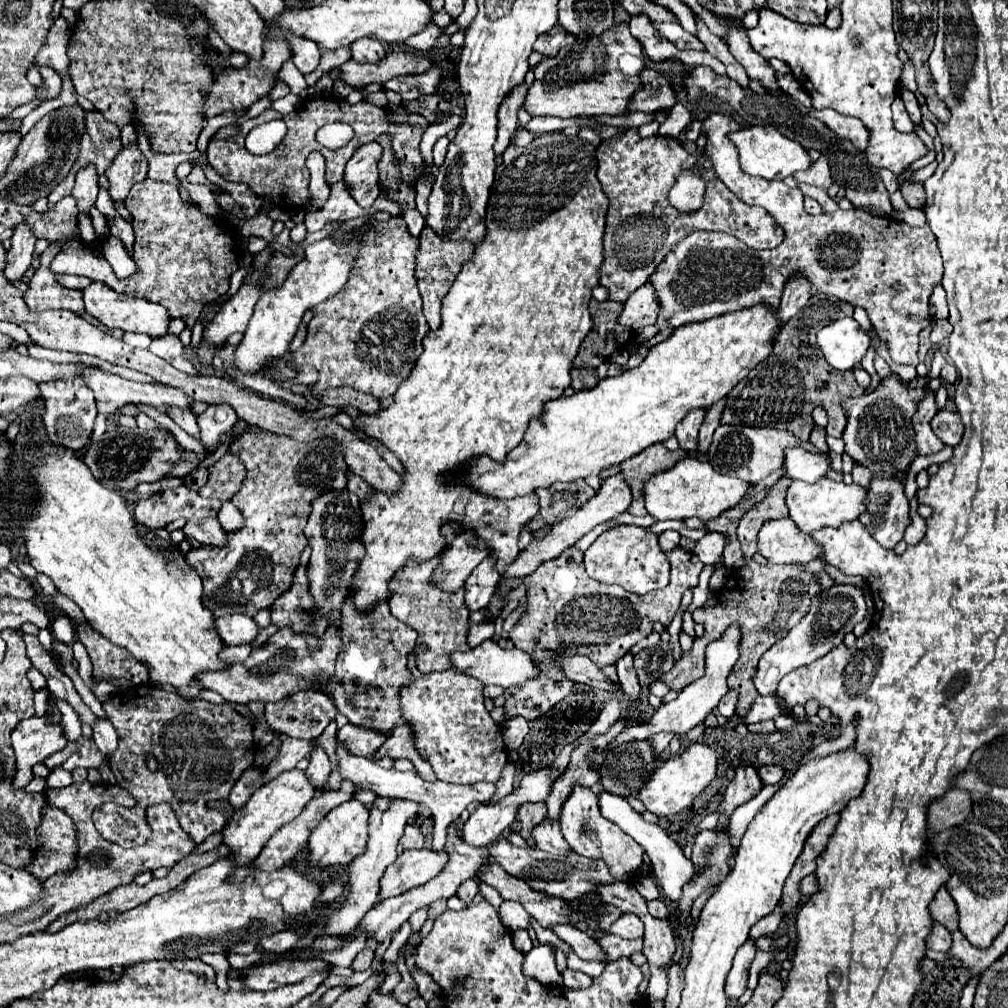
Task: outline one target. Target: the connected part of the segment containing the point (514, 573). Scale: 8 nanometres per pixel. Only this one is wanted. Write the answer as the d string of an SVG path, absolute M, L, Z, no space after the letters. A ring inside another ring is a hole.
M612 475L612 477L608 477L608 479L602 483L602 487L598 489L598 493L596 493L592 499L588 499L572 517L562 519L560 523L556 523L556 525L552 527L552 531L550 531L544 539L532 541L524 551L520 551L518 559L516 559L516 561L510 565L510 569L508 569L508 577L526 577L526 575L532 573L542 561L554 559L554 557L560 555L560 551L564 551L566 547L572 547L582 535L586 535L588 531L592 531L598 523L604 523L604 521L608 521L608 519L614 519L614 517L622 515L622 513L630 507L630 503L632 503L632 491L630 491L628 483L624 483L624 475Z

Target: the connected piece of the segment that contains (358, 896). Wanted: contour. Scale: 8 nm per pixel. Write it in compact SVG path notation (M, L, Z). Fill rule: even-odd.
M388 799L388 801L390 801L388 811L376 811L376 805L372 805L372 809L370 809L370 825L368 825L370 837L368 837L366 853L356 857L348 867L348 871L350 871L350 895L328 917L322 935L348 935L348 933L352 933L352 929L358 925L362 915L378 901L380 879L386 873L386 867L396 861L396 845L404 833L408 819L412 819L418 811L418 805L412 803L410 799Z

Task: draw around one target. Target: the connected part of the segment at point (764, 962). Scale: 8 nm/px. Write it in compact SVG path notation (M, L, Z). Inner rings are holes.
M758 950L749 969L748 988L753 990L756 988L761 970L764 970L769 963L782 963L789 958L785 950L780 952Z

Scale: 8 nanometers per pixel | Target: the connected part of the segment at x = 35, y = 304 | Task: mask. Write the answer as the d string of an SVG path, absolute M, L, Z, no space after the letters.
M54 241L48 245L48 249L40 255L40 267L34 271L34 275L28 281L28 289L24 293L24 301L28 305L30 311L44 311L44 309L68 309L74 311L76 315L84 317L86 321L90 321L96 327L102 327L102 331L120 337L124 335L124 331L120 329L108 329L104 327L98 319L92 319L92 315L88 315L84 311L84 303L82 303L82 295L80 291L68 289L64 285L60 285L56 281L56 275L50 269L52 259L56 257L56 251L60 251L60 241Z

